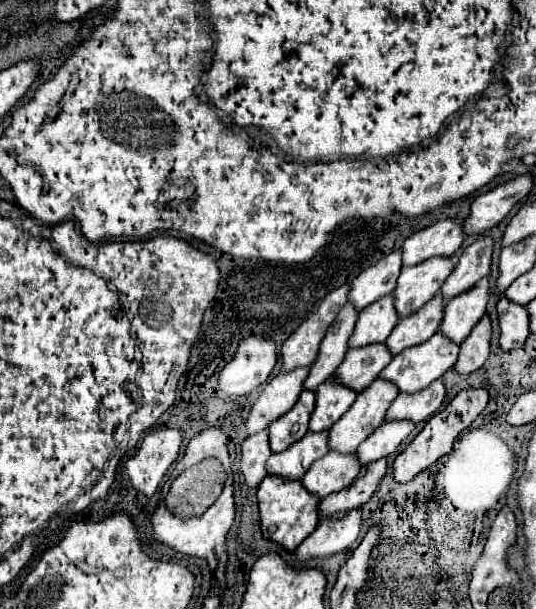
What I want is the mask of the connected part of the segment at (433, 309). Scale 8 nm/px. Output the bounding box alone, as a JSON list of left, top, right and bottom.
[385,295,445,355]

